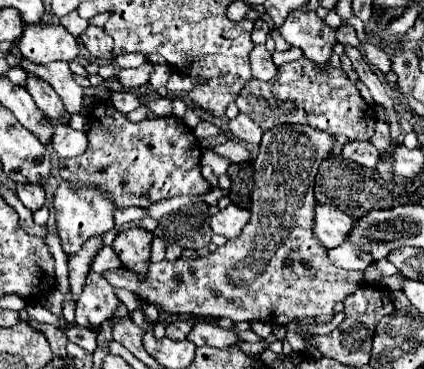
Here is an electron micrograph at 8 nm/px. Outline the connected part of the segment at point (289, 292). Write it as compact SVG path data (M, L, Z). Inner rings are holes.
M282 124L282 126L274 126L272 130L264 132L262 136L262 142L260 142L260 152L258 156L254 158L252 166L254 166L254 188L252 188L252 204L250 204L250 212L252 212L252 218L248 222L248 228L244 228L244 232L234 238L234 240L228 240L224 246L220 246L216 252L208 254L208 256L200 256L200 258L194 258L194 260L162 260L162 262L156 262L156 264L150 264L148 268L148 280L140 282L136 278L136 274L128 272L126 268L114 268L114 270L108 270L104 272L102 276L114 286L114 288L126 288L126 290L132 290L134 294L138 294L140 298L156 304L160 308L160 312L168 312L168 314L202 314L202 316L214 316L214 318L230 318L234 322L266 322L266 324L272 324L272 326L278 326L278 324L290 324L298 318L316 318L316 326L322 326L322 324L328 324L332 322L334 318L334 306L336 302L342 302L348 294L356 292L356 288L362 284L362 274L360 272L354 272L354 270L342 270L342 268L336 268L332 264L328 264L328 260L324 260L324 252L326 248L320 248L320 244L316 244L316 238L312 236L312 212L314 212L314 176L318 172L318 166L324 158L330 156L330 148L332 148L332 142L334 138L322 130L314 130L310 126L300 126L300 124Z

